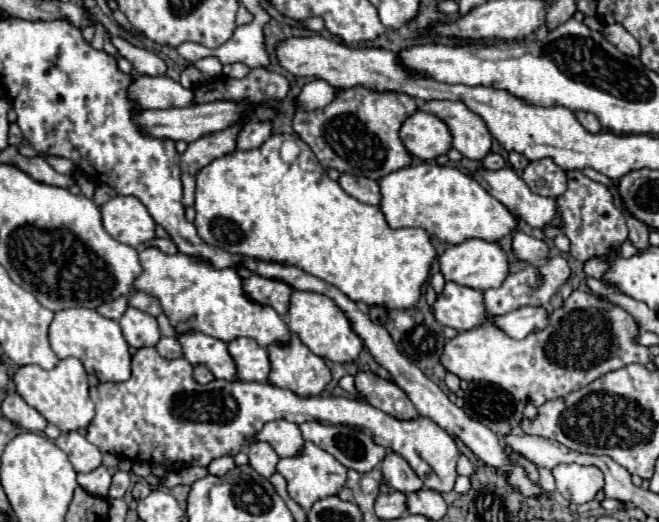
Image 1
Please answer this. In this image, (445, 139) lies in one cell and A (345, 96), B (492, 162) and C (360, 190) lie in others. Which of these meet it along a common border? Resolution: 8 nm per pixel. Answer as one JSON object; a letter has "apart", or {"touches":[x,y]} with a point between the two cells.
{"A":{"touches":[400,135]},"B":"apart","C":"apart"}

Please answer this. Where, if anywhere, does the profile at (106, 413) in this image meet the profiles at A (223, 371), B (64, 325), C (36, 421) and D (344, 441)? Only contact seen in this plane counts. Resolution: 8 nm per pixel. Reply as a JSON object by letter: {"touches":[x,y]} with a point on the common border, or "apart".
{"A":{"touches":[187,361]},"B":{"touches":[125,380]},"C":"apart","D":{"touches":[348,427]}}

